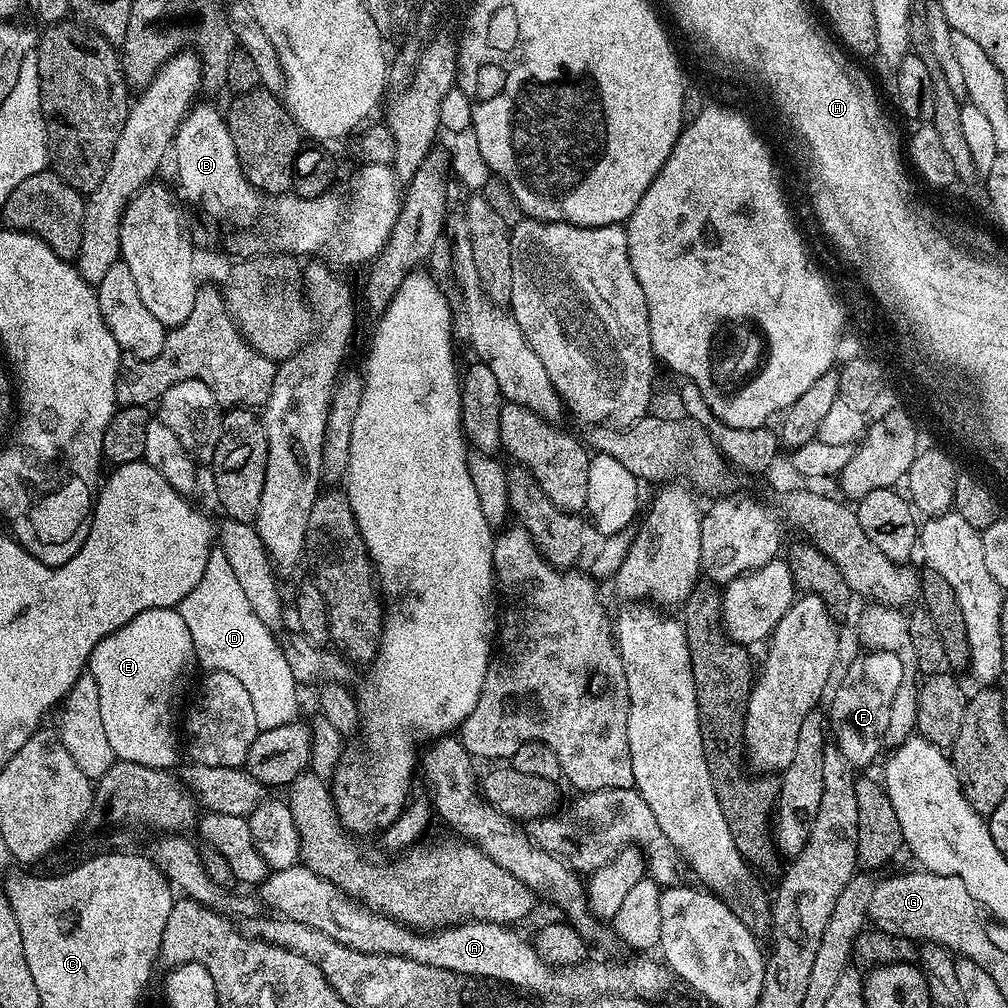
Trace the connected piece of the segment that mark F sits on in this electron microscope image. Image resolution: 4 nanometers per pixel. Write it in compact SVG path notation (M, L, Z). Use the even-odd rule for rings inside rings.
M861 651L861 656L849 666L832 696L832 709L826 712L830 732L836 735L835 747L840 749L853 769L864 770L880 752L880 743L885 743L890 726L892 693L905 683L905 661L897 652ZM880 680L888 680L883 684Z

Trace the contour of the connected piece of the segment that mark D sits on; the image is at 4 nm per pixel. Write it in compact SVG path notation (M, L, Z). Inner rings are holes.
M213 547L208 555L206 570L202 570L202 578L199 579L198 586L194 586L194 590L190 590L186 598L182 598L178 611L182 614L182 622L186 622L186 626L190 629L197 665L208 672L234 674L234 678L238 678L238 682L246 686L246 691L250 693L250 702L254 702L254 714L258 718L258 726L261 730L286 726L292 720L297 719L296 711L300 708L299 702L296 701L298 685L290 670L290 662L286 662L286 654L281 643L272 637L275 636L273 629L265 626L262 618L254 614L254 606L250 606L250 601L246 599L242 585L234 574L234 569L231 568L230 562L226 562L223 548Z

